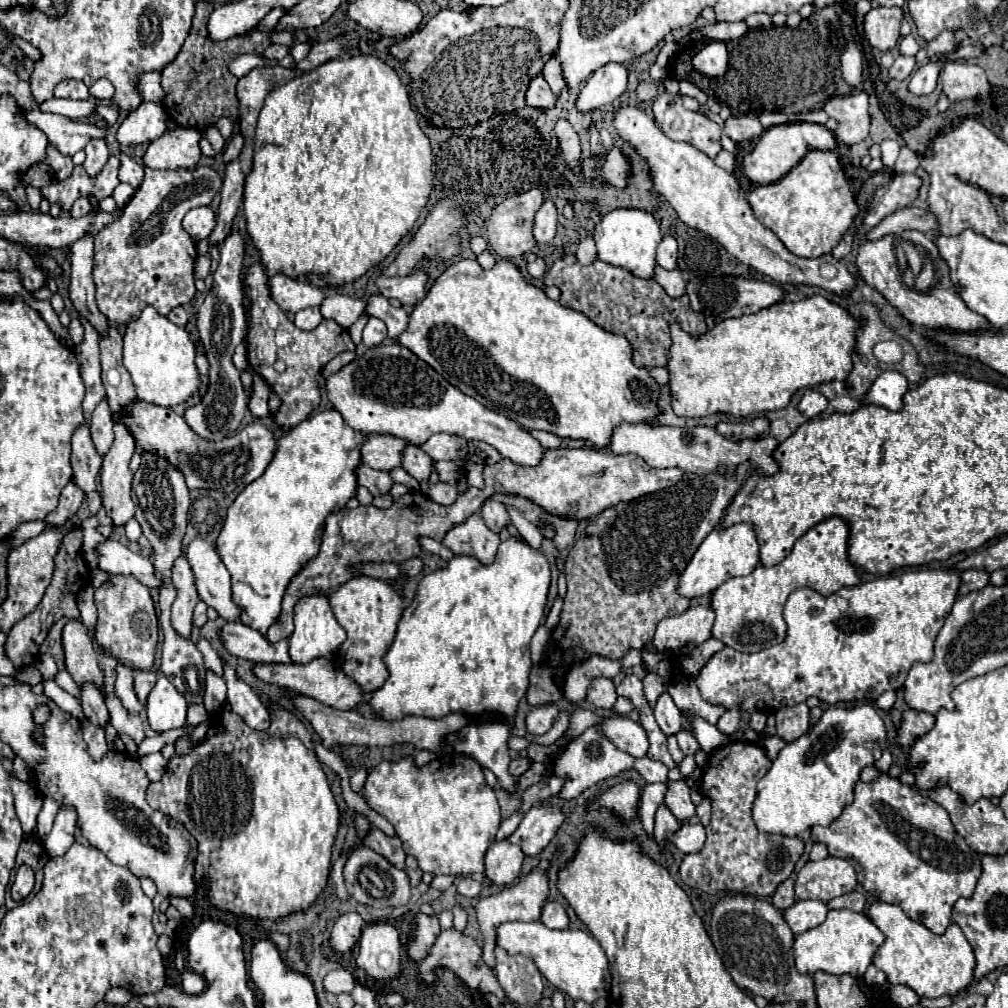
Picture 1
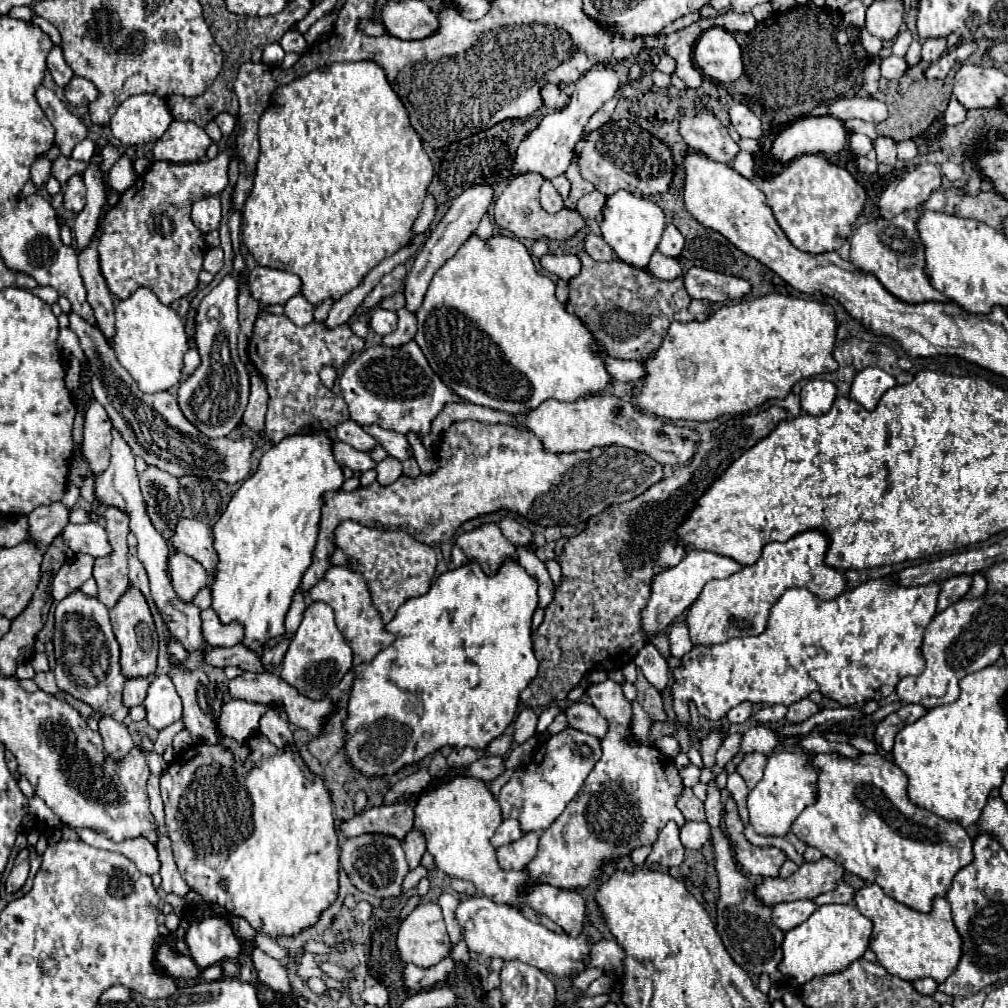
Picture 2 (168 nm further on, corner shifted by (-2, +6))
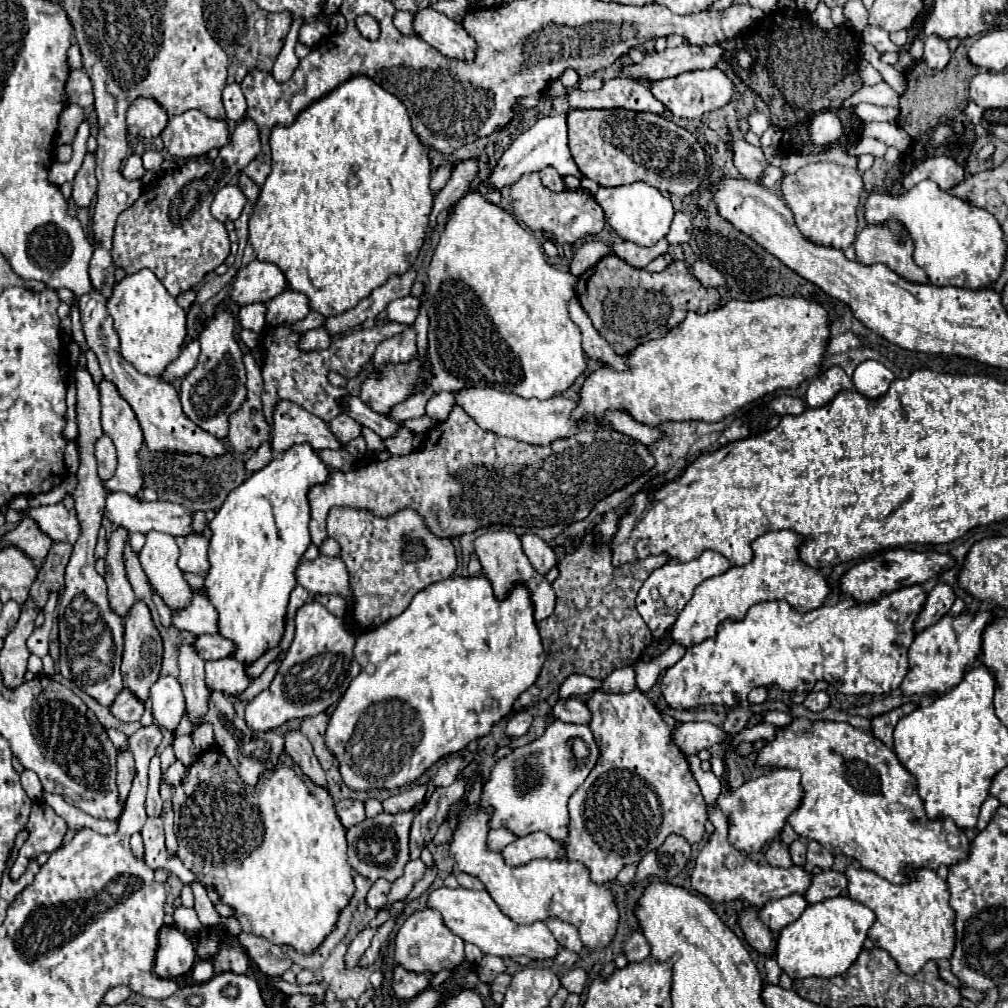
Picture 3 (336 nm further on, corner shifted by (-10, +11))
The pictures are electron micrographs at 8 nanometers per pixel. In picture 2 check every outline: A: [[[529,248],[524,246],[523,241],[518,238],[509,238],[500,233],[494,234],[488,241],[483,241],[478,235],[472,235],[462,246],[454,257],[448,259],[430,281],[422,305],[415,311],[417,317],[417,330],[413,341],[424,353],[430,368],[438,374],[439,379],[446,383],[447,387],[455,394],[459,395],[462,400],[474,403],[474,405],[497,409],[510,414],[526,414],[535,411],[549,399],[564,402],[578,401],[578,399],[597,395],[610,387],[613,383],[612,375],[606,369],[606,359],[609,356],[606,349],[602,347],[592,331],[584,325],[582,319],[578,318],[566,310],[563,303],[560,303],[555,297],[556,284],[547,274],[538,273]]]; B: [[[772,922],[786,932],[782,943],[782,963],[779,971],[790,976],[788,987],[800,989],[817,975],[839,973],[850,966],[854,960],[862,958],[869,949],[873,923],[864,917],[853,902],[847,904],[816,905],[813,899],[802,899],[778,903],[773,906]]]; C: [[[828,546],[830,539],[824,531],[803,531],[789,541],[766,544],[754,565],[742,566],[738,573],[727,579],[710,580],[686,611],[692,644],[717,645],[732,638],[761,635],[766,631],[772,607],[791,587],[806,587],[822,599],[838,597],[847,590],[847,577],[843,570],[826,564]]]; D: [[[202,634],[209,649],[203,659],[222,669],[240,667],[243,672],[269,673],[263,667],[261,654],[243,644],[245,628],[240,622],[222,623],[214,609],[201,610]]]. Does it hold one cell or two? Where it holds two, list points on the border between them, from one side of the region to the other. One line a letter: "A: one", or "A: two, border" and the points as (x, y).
A: one
B: two, border (818, 906), (807, 918), (786, 932)
C: one
D: two, border (242, 644), (225, 646), (209, 647)

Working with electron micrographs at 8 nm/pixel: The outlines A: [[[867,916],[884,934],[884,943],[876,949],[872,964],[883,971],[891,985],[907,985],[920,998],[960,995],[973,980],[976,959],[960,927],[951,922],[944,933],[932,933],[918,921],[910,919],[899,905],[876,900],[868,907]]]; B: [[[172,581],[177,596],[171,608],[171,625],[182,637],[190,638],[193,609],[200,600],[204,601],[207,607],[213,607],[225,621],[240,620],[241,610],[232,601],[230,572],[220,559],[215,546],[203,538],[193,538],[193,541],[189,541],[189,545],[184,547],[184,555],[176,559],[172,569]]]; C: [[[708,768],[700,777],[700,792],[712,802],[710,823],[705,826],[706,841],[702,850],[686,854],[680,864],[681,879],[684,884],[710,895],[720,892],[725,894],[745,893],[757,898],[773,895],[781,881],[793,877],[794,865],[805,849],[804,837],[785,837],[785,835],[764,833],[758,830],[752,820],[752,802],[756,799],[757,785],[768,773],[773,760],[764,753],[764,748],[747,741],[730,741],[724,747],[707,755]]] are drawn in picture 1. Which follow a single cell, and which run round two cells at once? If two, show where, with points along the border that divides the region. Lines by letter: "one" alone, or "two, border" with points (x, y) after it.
A: one
B: two, border (184, 555), (193, 572), (195, 587), (200, 599)
C: one

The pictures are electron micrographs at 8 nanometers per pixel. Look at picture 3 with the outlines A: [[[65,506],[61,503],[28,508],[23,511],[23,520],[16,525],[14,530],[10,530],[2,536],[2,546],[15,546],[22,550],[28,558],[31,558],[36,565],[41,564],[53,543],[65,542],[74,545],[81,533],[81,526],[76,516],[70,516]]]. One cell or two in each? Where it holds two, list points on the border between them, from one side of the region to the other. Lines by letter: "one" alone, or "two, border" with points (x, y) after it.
A: two, border (25, 517), (29, 517), (53, 542)

